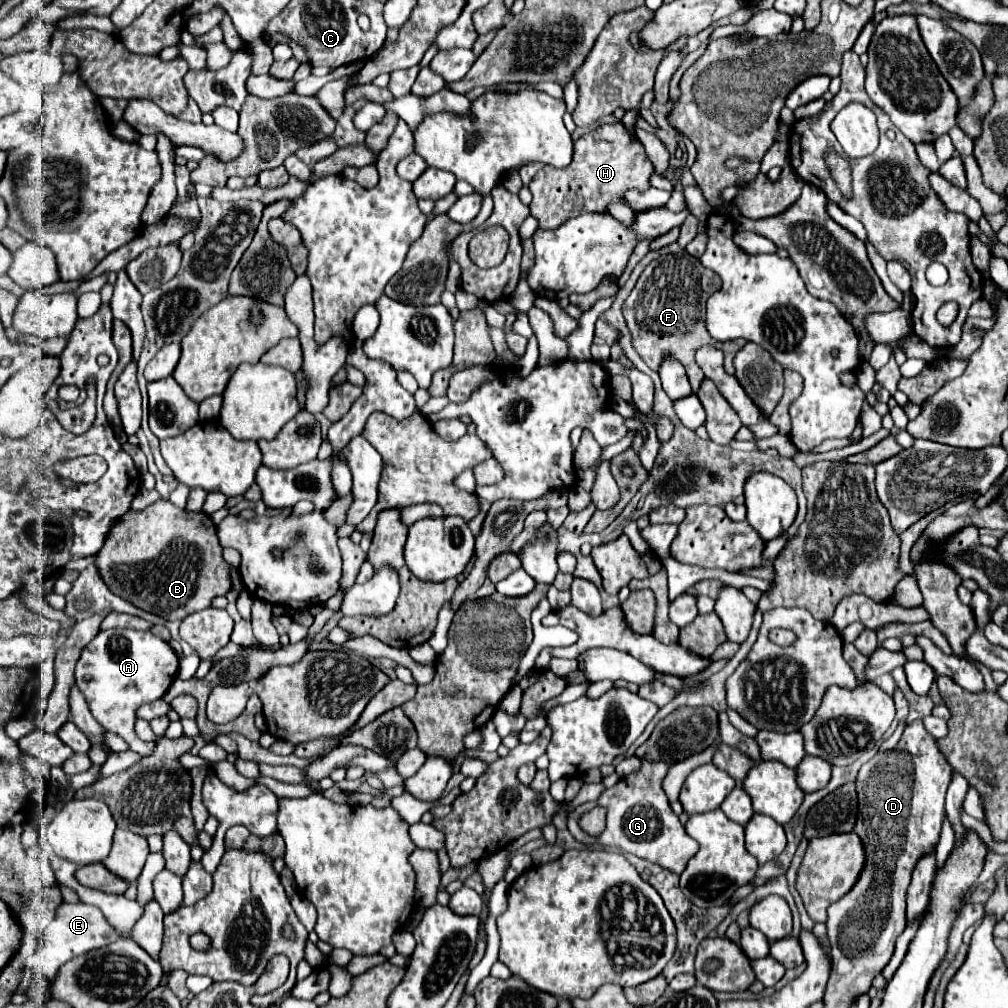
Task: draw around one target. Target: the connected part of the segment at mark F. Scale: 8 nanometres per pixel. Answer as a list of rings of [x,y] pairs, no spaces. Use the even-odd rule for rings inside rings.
[[[675,244],[665,246],[655,254],[655,258],[641,272],[635,288],[623,302],[621,310],[631,332],[633,348],[643,358],[643,362],[653,372],[659,370],[659,364],[667,356],[681,362],[685,366],[691,388],[697,390],[697,386],[705,378],[693,358],[697,348],[705,344],[721,348],[725,352],[725,372],[733,374],[733,354],[737,354],[737,350],[745,346],[745,340],[739,338],[729,342],[717,342],[709,338],[709,332],[705,330],[705,302],[713,292],[721,288],[721,278],[709,268],[701,266],[699,258],[693,258],[685,250],[675,248]]]

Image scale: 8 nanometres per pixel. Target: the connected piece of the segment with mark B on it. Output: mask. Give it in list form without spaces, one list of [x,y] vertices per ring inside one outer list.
[[[157,500],[147,510],[127,512],[119,520],[97,554],[97,568],[101,570],[105,584],[113,588],[113,594],[165,620],[183,620],[185,616],[211,606],[215,596],[225,596],[229,592],[231,574],[221,552],[223,548],[209,514],[179,510],[169,500]]]

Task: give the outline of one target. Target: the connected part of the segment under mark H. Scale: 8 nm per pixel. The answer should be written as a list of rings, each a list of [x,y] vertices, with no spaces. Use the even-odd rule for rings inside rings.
[[[621,122],[603,124],[575,142],[575,154],[567,168],[543,166],[529,188],[533,194],[531,214],[539,220],[539,228],[557,228],[565,220],[583,212],[605,212],[609,202],[621,202],[621,194],[629,188],[647,190],[653,164],[641,142],[631,140]]]

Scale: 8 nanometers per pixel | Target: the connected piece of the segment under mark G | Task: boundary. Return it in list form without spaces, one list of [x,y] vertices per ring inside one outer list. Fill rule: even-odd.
[[[643,762],[641,770],[621,778],[613,788],[607,788],[601,798],[597,802],[587,802],[577,806],[571,814],[569,814],[569,832],[583,844],[603,844],[603,846],[611,846],[629,854],[635,854],[639,858],[645,858],[649,862],[655,862],[659,866],[665,866],[667,870],[681,874],[681,870],[685,870],[689,858],[697,852],[697,842],[693,842],[693,838],[687,836],[683,824],[679,822],[679,816],[671,810],[669,800],[661,788],[661,780],[667,774],[669,764],[665,762]],[[595,806],[603,806],[607,810],[607,826],[603,830],[601,836],[593,838],[587,832],[581,830],[579,826],[579,818],[589,812]]]

